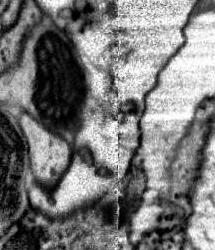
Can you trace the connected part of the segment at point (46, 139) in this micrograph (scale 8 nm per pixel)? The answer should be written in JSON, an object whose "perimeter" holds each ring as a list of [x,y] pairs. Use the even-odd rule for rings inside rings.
{"perimeter":[[[28,113],[20,115],[20,129],[28,141],[28,155],[36,181],[46,191],[52,191],[62,171],[70,165],[72,147]]]}

